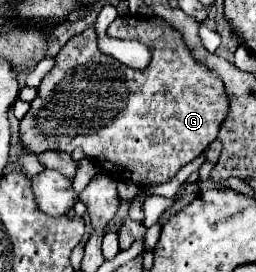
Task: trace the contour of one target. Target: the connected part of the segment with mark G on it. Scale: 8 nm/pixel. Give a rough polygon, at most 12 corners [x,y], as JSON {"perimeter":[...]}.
{"perimeter":[[161,17],[71,37],[21,119],[31,153],[171,181],[215,141],[223,83]]}

